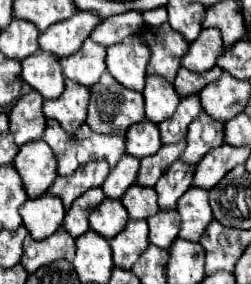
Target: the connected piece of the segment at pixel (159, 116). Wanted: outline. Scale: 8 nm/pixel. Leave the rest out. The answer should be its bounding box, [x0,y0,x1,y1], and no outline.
[143,75,179,123]

